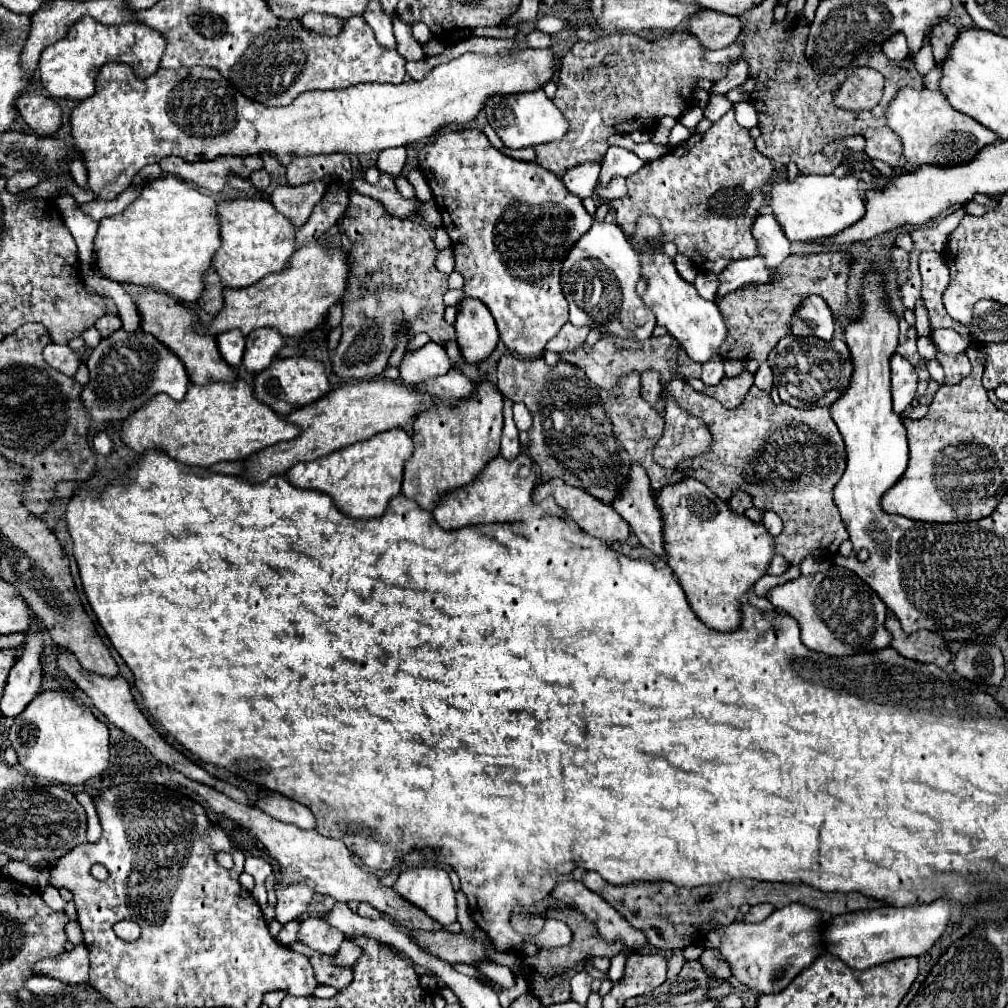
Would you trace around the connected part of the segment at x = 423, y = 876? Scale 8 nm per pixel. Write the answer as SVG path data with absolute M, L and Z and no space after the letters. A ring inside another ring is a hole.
M415 867L403 871L393 889L441 925L451 925L457 919L455 891L445 869Z

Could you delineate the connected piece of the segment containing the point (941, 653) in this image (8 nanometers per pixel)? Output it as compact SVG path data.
M895 615L887 619L887 629L893 635L891 647L903 657L919 661L919 663L933 663L937 667L947 667L947 663L951 661L947 643L937 633L917 631L913 635L905 635Z

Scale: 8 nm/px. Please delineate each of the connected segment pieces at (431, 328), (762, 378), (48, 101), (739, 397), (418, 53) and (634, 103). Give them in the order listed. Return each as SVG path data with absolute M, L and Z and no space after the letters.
M351 191L349 199L351 201L345 213L343 227L349 239L353 241L351 273L349 273L349 287L341 301L343 305L341 331L343 333L341 333L341 341L335 355L331 355L331 361L333 361L333 371L339 377L365 379L365 377L381 375L385 371L387 359L393 353L399 337L413 339L417 333L427 333L431 341L443 345L445 341L455 341L455 327L443 319L443 313L445 313L443 295L447 293L449 285L447 285L447 273L441 273L435 267L437 247L429 231L415 219L391 217L379 201L365 197L357 191Z
M761 363L759 365L759 371L755 373L755 385L759 389L763 389L765 393L771 393L771 387L773 387L773 377L771 377L771 369L767 363Z
M23 93L17 101L17 109L19 109L19 115L23 117L23 121L37 135L47 137L47 135L57 133L61 127L61 115L63 115L61 105L47 95Z
M743 371L737 377L723 377L723 381L715 387L705 387L703 393L709 397L715 397L719 403L723 403L727 409L733 409L739 405L747 393L747 389L753 385L753 375L749 371Z
M393 17L393 27L395 27L395 39L397 39L397 51L407 59L407 61L417 61L423 59L423 47L413 39L411 27L401 25L397 17Z
M611 33L597 37L595 41L577 41L561 59L557 93L553 97L553 103L569 119L569 131L561 141L535 147L537 163L561 177L565 169L581 165L585 161L601 163L603 153L607 153L609 149L607 139L611 135L649 131L653 127L653 121L659 121L665 115L679 119L693 105L693 93L699 81L719 81L727 75L727 67L707 63L705 53L707 49L703 49L703 45L699 45L699 41L689 33L669 33L655 41L647 41L633 33Z

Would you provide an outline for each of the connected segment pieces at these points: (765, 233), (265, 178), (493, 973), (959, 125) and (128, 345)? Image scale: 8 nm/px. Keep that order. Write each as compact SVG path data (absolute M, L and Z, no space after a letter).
M759 215L753 223L753 235L759 241L759 253L767 259L767 267L775 269L791 253L791 241L787 241L779 223L773 215Z
M265 169L253 171L249 179L251 179L251 183L253 183L257 189L263 189L263 191L265 191L265 189L269 187L269 183L271 183L271 177L267 175L267 171L265 171Z
M483 963L477 969L483 975L499 983L503 988L511 988L516 984L514 975L507 966L497 965L495 963Z
M903 87L897 97L889 103L885 111L887 127L891 127L903 143L903 157L913 165L939 165L939 167L955 167L969 163L979 149L985 145L997 143L997 135L971 119L969 115L959 113L951 107L947 97L939 89L911 89Z
M119 329L113 335L101 339L101 343L91 351L87 367L91 379L81 391L81 401L89 411L93 425L123 421L131 415L131 411L145 405L157 393L167 393L175 401L183 401L189 387L187 369L179 357L145 331L127 333Z

